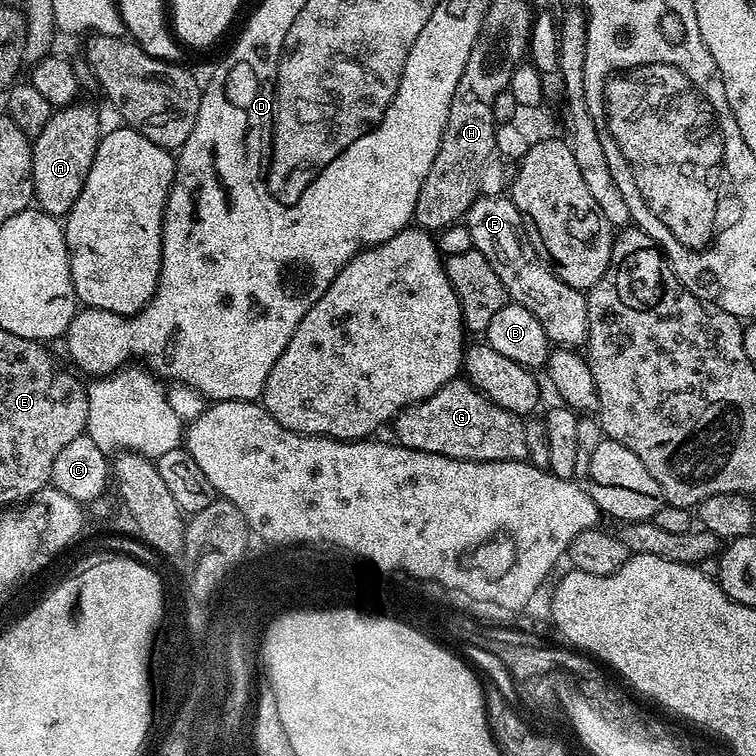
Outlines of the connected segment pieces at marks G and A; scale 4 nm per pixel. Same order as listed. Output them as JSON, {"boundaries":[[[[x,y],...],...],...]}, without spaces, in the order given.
{"boundaries":[[[[464,378],[452,380],[446,386],[442,386],[442,390],[430,394],[430,398],[402,409],[396,415],[394,427],[398,443],[403,448],[413,448],[419,452],[443,454],[459,460],[528,460],[524,420],[510,410],[502,410],[502,406],[490,402]]],[[[80,103],[55,109],[42,134],[32,140],[32,195],[41,212],[57,218],[67,217],[78,202],[102,137],[99,114],[90,105]]]]}

